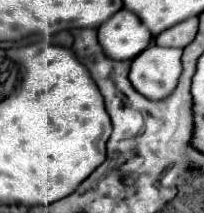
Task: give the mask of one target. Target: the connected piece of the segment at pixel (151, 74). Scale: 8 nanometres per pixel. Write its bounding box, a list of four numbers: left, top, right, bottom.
[129,45,183,99]

